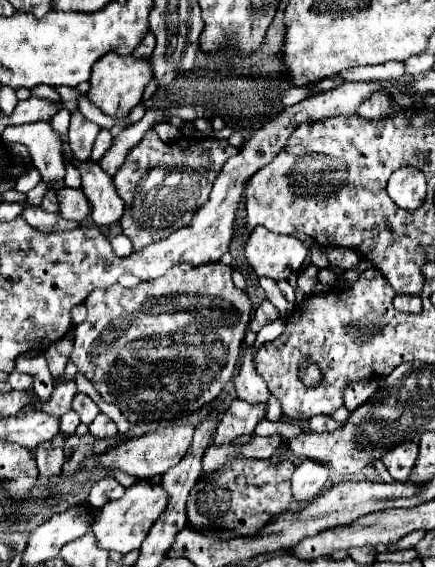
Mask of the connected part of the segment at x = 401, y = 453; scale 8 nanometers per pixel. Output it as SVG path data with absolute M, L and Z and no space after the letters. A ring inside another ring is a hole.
M416 441L400 443L382 457L382 463L396 481L404 481L404 477L408 477L412 465L416 463Z

